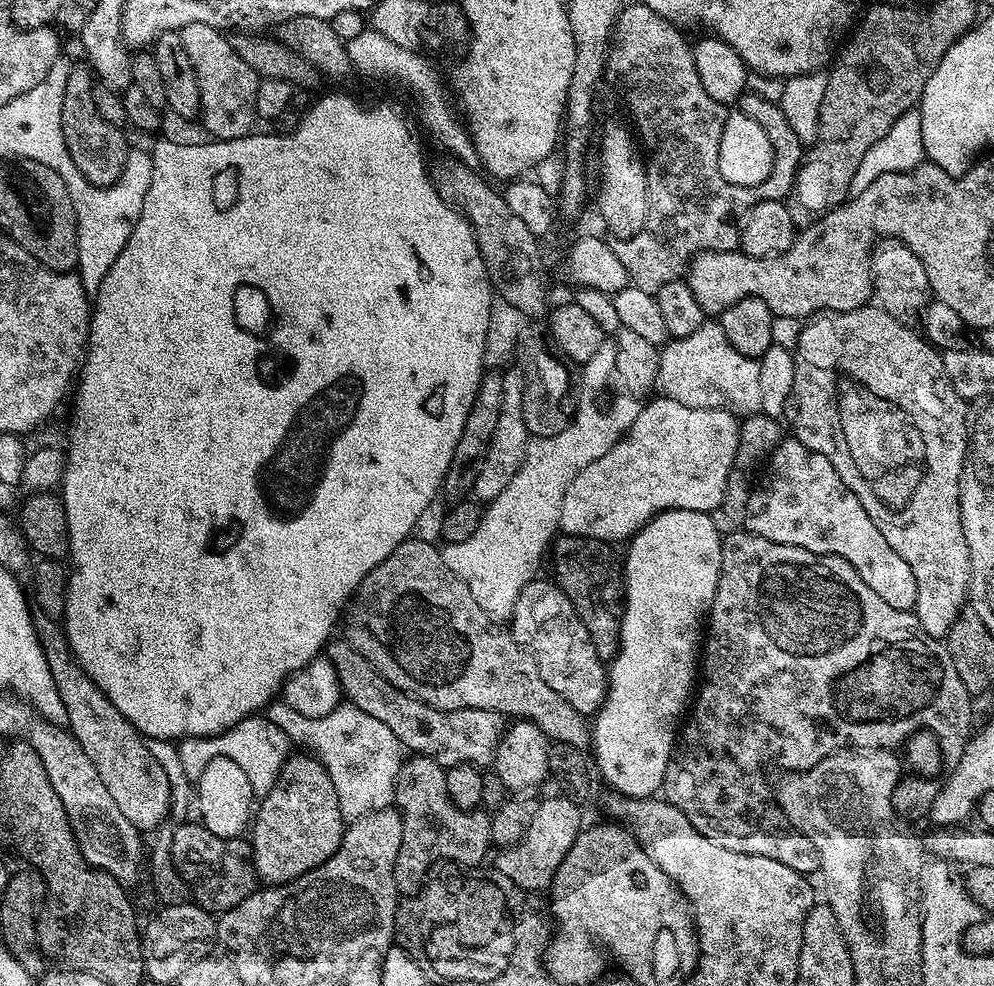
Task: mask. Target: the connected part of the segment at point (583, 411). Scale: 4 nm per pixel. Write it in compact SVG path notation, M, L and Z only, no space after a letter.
M621 394L609 408L599 403L588 404L578 400L571 424L553 436L529 439L522 466L510 486L498 494L498 498L487 501L483 509L478 530L466 538L466 542L444 544L442 555L446 566L474 594L474 602L490 619L508 622L512 619L514 602L518 594L531 580L537 579L540 563L545 563L546 553L555 541L560 527L562 498L570 479L564 476L564 460L587 462L602 458L623 438L629 426L638 418L642 407L635 395Z

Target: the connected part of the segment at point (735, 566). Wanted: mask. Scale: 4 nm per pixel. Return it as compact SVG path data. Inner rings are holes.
M739 530L725 535L723 539L721 539L720 549L722 550L722 566L720 567L720 577L718 578L718 590L714 594L714 602L706 617L706 639L702 644L702 675L698 680L698 691L695 693L694 703L690 708L690 715L683 721L682 727L679 729L676 747L672 749L670 762L666 766L662 796L663 799L669 800L674 806L678 806L678 810L682 810L682 814L686 814L686 818L690 818L690 822L693 826L702 834L706 834L706 838L710 842L718 842L718 846L726 846L726 850L734 850L735 852L750 854L751 856L774 858L776 864L790 866L800 872L805 868L807 873L816 874L820 871L820 855L817 854L816 847L812 842L806 840L801 832L791 827L780 805L777 803L772 784L771 782L769 784L766 776L768 763L770 763L771 760L780 760L781 766L788 768L784 770L787 770L789 773L805 772L814 766L818 766L818 762L822 762L827 756L839 753L841 750L896 750L899 749L899 744L900 747L907 745L908 739L912 737L913 732L925 731L932 732L936 735L936 741L940 744L940 754L943 763L946 762L948 766L955 766L962 758L964 748L968 745L968 738L974 731L974 725L972 725L972 704L974 704L974 700L971 696L958 696L958 694L968 694L968 691L966 690L966 686L958 686L958 676L954 676L954 662L950 662L947 643L945 643L943 639L926 634L925 631L922 630L918 618L912 612L894 610L894 606L889 606L886 602L882 602L882 598L878 598L878 594L874 594L874 590L870 590L870 586L866 586L866 582L862 582L858 570L854 570L854 566L850 566L850 562L846 562L841 556L832 556L832 570L830 570L830 572L828 572L828 568L822 568L820 572L818 572L818 568L816 568L816 570L810 574L810 568L808 568L808 566L810 566L810 553L812 553L810 550L804 550L804 554L802 554L802 549L798 546L786 546L778 542L770 542L766 538L755 536L752 532L747 530ZM801 858L808 862L807 866L803 866L803 863L800 862Z

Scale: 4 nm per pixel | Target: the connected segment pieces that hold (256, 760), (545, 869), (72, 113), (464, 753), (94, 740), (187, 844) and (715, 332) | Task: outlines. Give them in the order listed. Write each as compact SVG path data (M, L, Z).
M257 714L248 716L217 736L195 736L181 740L178 744L178 758L181 759L182 767L192 782L202 778L206 764L218 755L238 762L250 780L253 793L262 798L276 784L278 774L289 758L290 741L286 734L282 734L282 730L278 730L278 726L274 726L274 722L268 720L267 715Z
M555 794L549 800L540 800L536 805L536 813L530 822L530 826L518 843L512 844L509 848L499 853L500 857L494 863L494 868L510 878L510 881L517 884L525 893L540 892L551 889L552 879L562 866L562 858L574 846L578 834L582 830L580 824L581 805L575 804L563 794Z
M74 66L66 82L66 94L62 94L62 138L66 138L66 150L74 158L74 166L82 170L82 178L99 188L118 182L130 151L124 130L110 125L98 114L94 94L98 87L94 73L88 66Z
M340 638L337 644L332 642L327 645L326 658L334 666L343 699L353 708L370 714L370 718L378 718L378 722L383 722L394 733L394 738L398 738L401 749L417 756L434 758L434 762L438 762L446 770L459 764L491 765L496 756L496 747L500 739L503 738L506 727L505 717L501 716L499 712L470 710L469 708L438 710L434 706L414 698L410 693L398 690L389 680L382 678L382 674L378 674L375 666L365 656L358 654L358 650L354 650L344 638Z
M41 611L33 615L32 621L38 642L46 654L50 674L54 674L54 686L58 686L62 706L66 706L67 731L80 743L82 750L86 750L86 758L94 762L98 776L113 796L118 810L122 810L122 815L141 833L148 834L159 829L165 823L163 820L170 816L171 786L165 770L158 766L158 762L154 762L148 749L148 740L140 735L140 731L120 713L118 706L114 706L114 702L110 702L103 690L84 673L76 655L68 648L68 635L64 633L63 627Z
M180 822L175 827L180 831L180 868L177 874L187 895L199 908L223 914L238 906L238 902L245 900L251 892L257 891L258 877L252 861L252 845L247 839L220 838L201 822Z
M705 320L694 333L671 339L659 351L657 385L661 395L691 409L726 407L744 416L760 412L761 368L755 357L744 356L730 346L719 321Z

